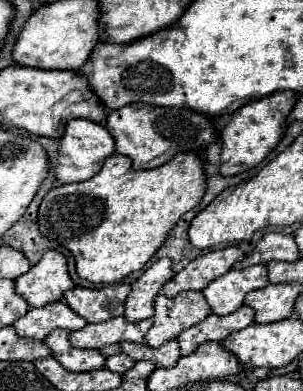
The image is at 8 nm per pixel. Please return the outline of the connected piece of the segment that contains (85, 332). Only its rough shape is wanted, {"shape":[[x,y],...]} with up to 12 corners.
{"shape":[[124,316],[88,324],[70,334],[76,348],[102,348],[124,340],[144,344],[152,318]]}

